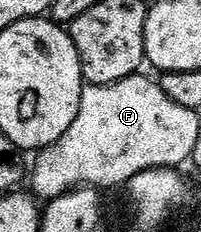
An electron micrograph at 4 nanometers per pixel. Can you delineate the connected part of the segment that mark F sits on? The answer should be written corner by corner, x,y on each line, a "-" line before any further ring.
138,73
127,77
123,81
118,83
112,83
111,85
99,85
94,87
92,85
82,86
81,89
81,104
76,111
77,116
75,121
69,123
67,133
63,133
63,137
57,143
51,144
50,147
45,148
43,151
36,152
34,161
31,163
31,183
33,179
33,188
31,188
32,194
36,196
38,200
48,201
50,199
58,199
63,197
69,191
76,191
78,189
106,189
105,187
121,187
124,188
132,179
139,173
144,171
150,171
156,167
161,167
161,155
169,155
169,168
173,169
173,151
177,151
177,111
181,111
183,105
179,105
172,97
169,96
169,92
165,90
164,86
160,82
152,83
151,80
145,76
145,73

